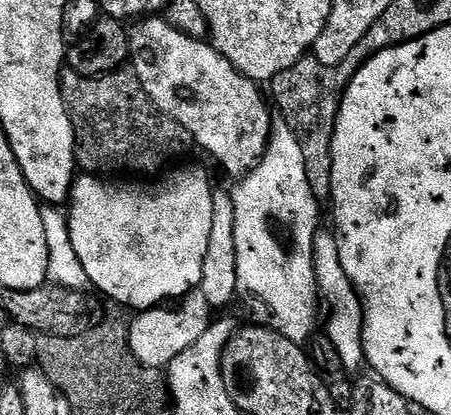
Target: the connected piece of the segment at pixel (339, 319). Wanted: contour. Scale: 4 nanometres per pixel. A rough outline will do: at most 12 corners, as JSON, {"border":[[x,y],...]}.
{"border":[[332,228],[313,248],[327,336],[353,371],[365,360],[365,307]]}

